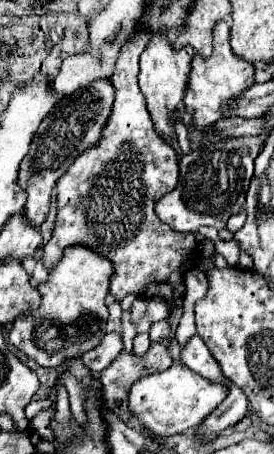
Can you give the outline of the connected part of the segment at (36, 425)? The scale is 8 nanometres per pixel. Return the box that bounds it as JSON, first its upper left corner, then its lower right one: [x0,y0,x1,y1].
[32,409,54,437]

